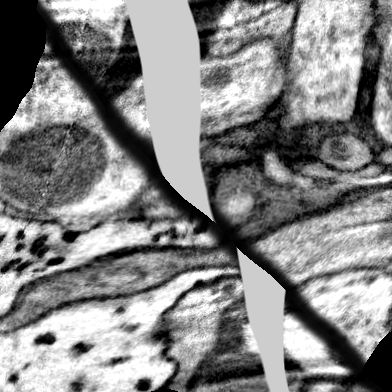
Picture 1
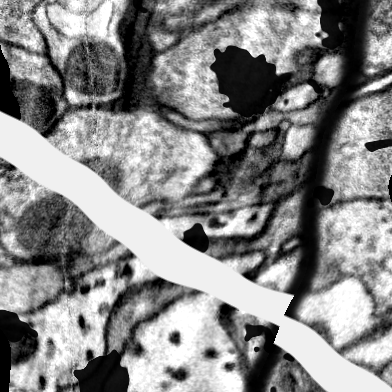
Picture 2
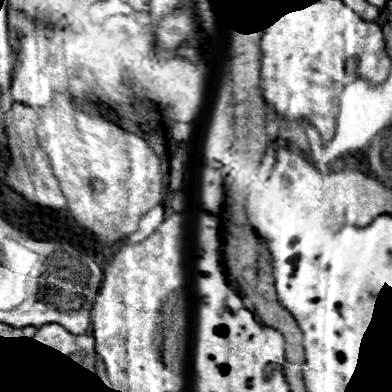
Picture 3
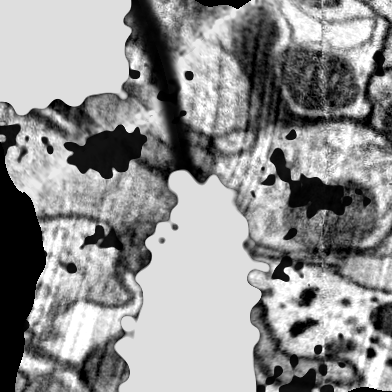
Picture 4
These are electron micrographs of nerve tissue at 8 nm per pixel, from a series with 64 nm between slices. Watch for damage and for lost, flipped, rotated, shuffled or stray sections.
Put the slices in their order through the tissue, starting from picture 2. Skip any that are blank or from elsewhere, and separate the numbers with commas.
2, 4, 3, 1

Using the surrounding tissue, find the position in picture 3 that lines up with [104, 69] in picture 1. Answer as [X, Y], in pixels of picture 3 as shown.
[72, 254]

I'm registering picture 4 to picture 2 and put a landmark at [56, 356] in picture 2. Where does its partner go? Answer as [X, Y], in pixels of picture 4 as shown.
[347, 328]

